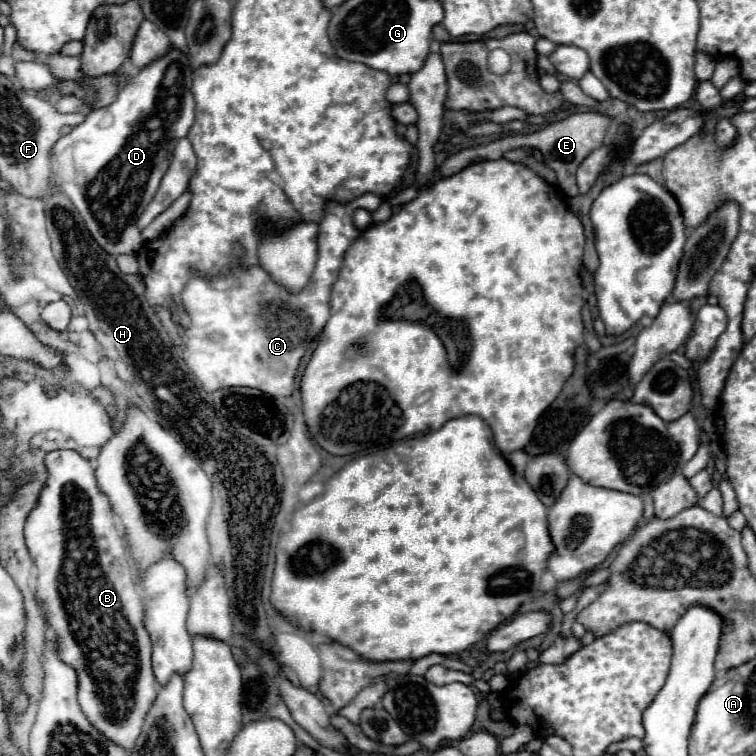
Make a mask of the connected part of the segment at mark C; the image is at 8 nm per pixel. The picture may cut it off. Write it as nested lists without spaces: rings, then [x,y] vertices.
[[[363,194],[357,200],[347,202],[345,206],[335,202],[329,202],[325,206],[325,216],[319,224],[319,258],[317,258],[311,282],[299,294],[291,294],[279,284],[275,284],[261,266],[249,268],[245,272],[235,270],[215,278],[193,276],[187,282],[181,300],[187,314],[191,316],[191,326],[183,334],[183,340],[185,340],[183,360],[199,378],[199,382],[203,384],[203,390],[215,392],[219,388],[247,386],[247,388],[263,390],[263,394],[271,394],[273,398],[291,396],[297,364],[305,352],[305,342],[309,342],[309,338],[315,338],[327,324],[331,286],[335,284],[335,278],[339,278],[339,270],[341,270],[341,262],[343,262],[343,254],[347,246],[359,236],[359,230],[353,226],[353,212],[357,208],[365,208],[373,212],[379,208],[379,204],[381,204],[381,198],[377,198],[375,194]]]

